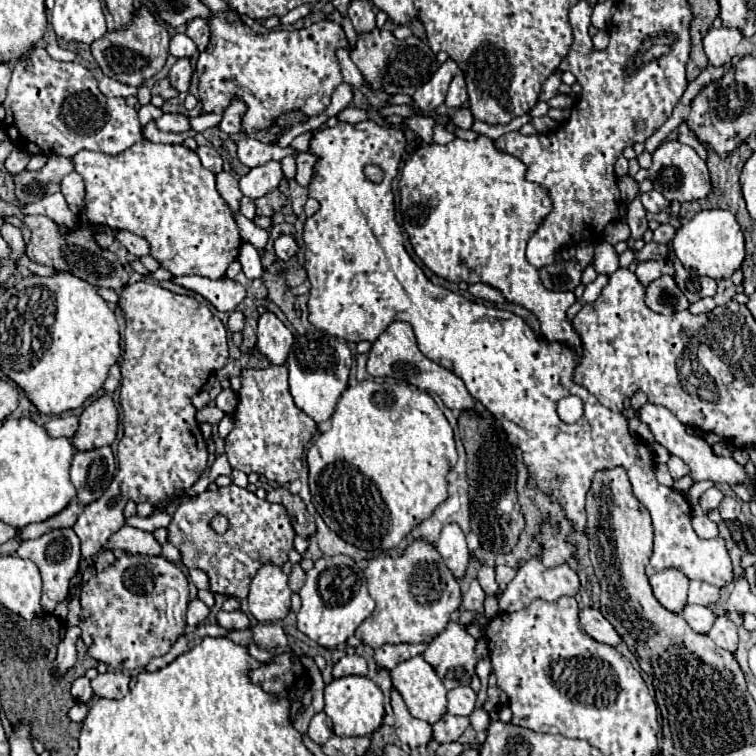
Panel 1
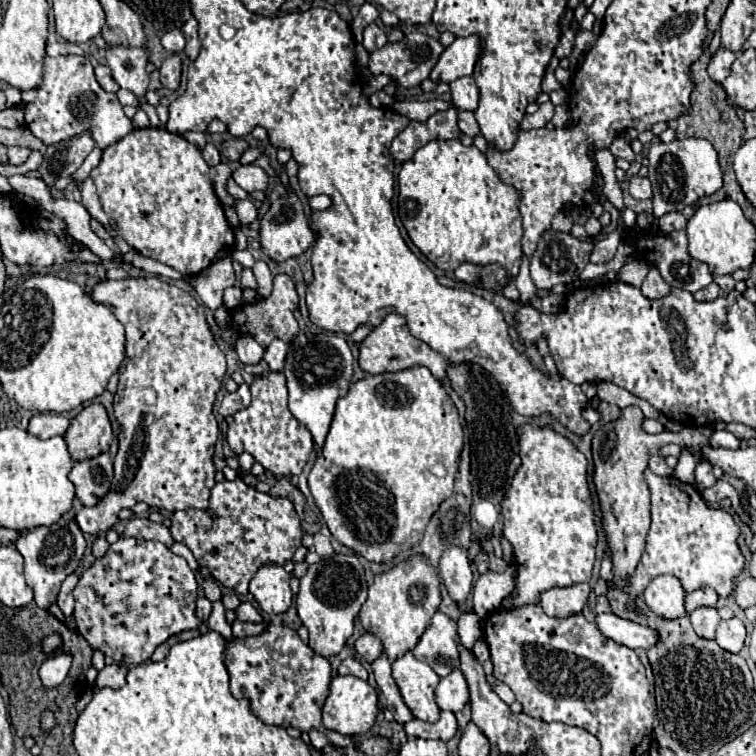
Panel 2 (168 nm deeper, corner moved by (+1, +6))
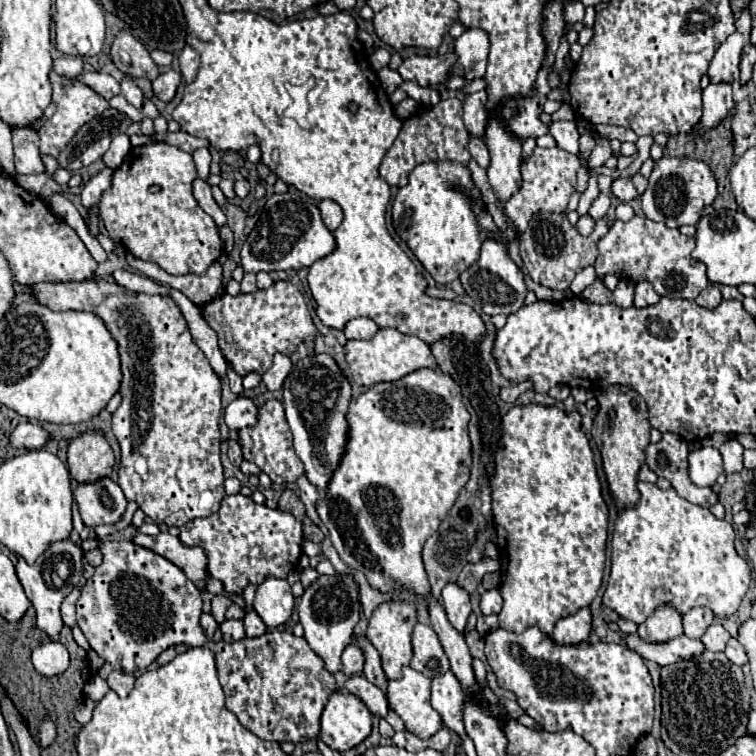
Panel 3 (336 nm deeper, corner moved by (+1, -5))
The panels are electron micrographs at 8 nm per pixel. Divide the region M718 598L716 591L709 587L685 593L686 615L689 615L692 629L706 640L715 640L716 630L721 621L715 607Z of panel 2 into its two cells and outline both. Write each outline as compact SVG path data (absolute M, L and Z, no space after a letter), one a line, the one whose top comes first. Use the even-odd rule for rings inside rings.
M706 587L694 590L694 592L685 593L686 615L694 612L695 608L715 607L718 602L718 594L714 589Z
M716 607L695 608L694 612L689 614L692 629L694 632L706 638L706 640L715 640L715 634L721 617Z

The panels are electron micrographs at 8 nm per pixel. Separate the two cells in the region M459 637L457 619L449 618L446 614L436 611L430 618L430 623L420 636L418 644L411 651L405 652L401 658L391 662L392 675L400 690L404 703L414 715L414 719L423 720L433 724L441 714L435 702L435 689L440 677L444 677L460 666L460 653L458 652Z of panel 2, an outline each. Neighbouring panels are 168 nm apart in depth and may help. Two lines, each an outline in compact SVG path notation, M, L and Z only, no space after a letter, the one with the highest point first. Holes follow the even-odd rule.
M436 611L411 652L416 659L428 664L437 676L444 677L460 666L458 645L457 619Z
M411 651L391 662L392 675L400 690L404 703L414 715L414 719L433 724L441 714L435 702L435 689L440 677L436 672L414 657Z

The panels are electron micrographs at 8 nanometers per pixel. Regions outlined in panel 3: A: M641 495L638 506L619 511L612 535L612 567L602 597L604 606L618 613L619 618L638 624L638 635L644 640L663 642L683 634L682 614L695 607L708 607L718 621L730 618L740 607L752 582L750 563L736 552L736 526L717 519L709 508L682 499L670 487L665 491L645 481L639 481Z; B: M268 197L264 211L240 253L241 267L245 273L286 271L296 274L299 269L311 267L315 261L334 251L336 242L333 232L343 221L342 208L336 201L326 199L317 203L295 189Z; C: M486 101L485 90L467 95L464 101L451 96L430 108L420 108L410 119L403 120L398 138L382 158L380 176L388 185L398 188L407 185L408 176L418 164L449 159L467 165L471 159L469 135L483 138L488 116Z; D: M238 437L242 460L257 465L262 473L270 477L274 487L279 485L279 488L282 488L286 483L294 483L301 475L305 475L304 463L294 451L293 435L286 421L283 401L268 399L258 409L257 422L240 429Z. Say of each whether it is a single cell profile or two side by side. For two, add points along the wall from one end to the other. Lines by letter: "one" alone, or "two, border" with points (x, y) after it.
A: two, border (681, 614), (670, 602), (663, 602), (638, 625)
B: two, border (318, 203), (317, 208), (321, 221), (332, 232)
C: two, border (463, 101), (461, 118), (463, 125), (470, 134)
D: one

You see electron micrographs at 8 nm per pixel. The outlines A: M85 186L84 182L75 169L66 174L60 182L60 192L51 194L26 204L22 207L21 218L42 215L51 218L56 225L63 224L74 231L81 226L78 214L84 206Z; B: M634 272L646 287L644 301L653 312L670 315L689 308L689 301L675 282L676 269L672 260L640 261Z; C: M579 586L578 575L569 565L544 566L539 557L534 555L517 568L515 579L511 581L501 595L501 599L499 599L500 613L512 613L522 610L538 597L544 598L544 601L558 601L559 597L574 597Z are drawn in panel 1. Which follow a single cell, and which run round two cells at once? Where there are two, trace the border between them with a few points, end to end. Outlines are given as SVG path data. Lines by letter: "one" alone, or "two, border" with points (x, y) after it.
A: two, border (60, 190), (68, 207), (77, 215)
B: two, border (673, 277), (663, 274), (645, 286)
C: one

